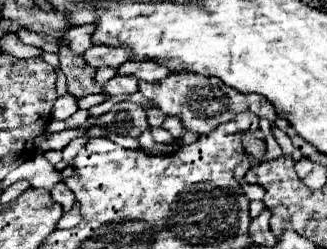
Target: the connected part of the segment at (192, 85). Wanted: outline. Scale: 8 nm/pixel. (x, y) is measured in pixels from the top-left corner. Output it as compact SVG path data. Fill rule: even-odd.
M174 72L160 82L140 80L138 90L146 98L158 102L160 110L166 116L178 116L182 120L184 128L188 132L194 132L194 134L206 134L208 130L216 128L218 124L228 122L230 120L228 116L234 116L234 114L240 114L240 112L246 112L246 110L258 114L260 118L266 118L270 124L274 124L276 118L278 118L276 112L272 110L272 106L268 104L268 100L264 100L264 96L236 92L234 88L228 88L222 80L216 80L216 78L210 78L210 76L196 76L194 72Z

